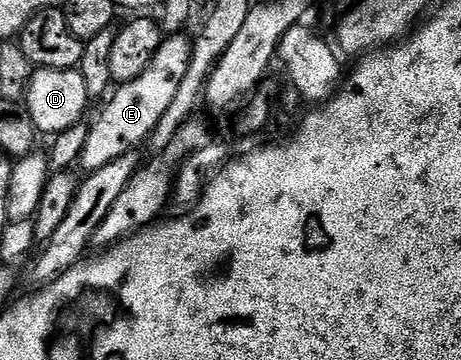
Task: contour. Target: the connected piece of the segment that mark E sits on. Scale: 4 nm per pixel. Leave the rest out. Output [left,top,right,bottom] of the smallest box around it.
[80,33,193,171]

